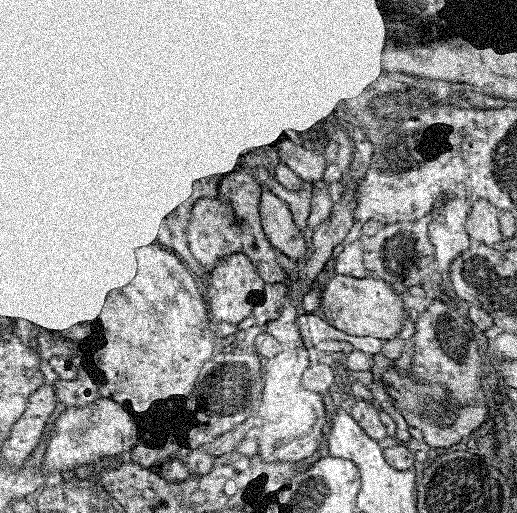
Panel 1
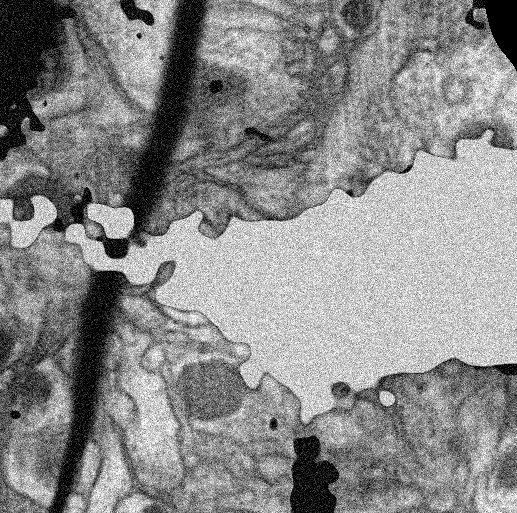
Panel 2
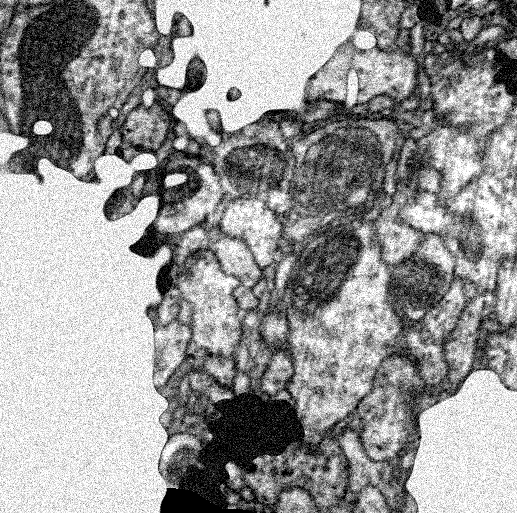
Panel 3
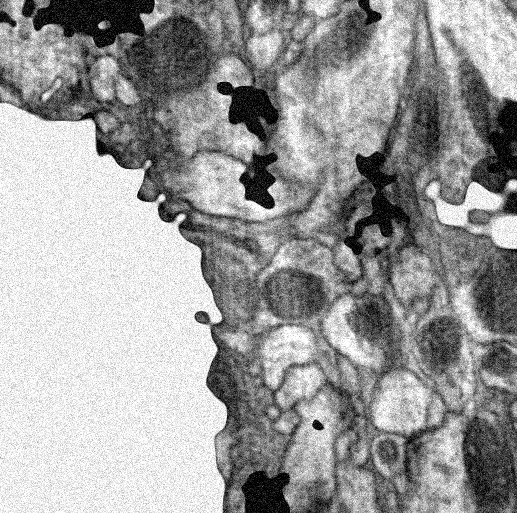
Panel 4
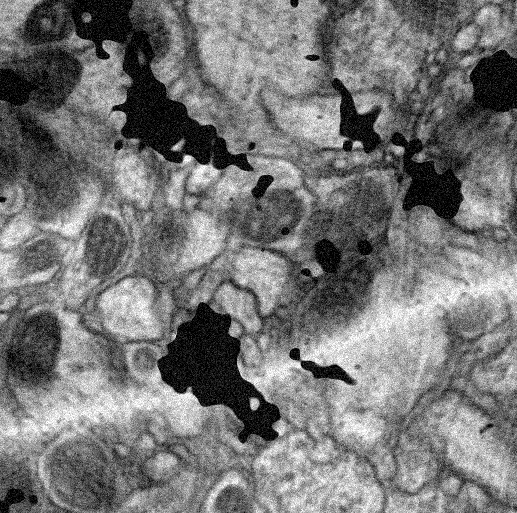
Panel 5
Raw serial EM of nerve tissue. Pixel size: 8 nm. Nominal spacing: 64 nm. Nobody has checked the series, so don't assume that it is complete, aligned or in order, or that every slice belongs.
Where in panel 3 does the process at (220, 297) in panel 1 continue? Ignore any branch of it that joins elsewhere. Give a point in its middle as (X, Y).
(248, 220)

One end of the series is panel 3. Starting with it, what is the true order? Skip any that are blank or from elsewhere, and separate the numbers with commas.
3, 4, 5, 1, 2

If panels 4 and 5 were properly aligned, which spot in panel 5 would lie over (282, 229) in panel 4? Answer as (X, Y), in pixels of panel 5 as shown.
(298, 151)

